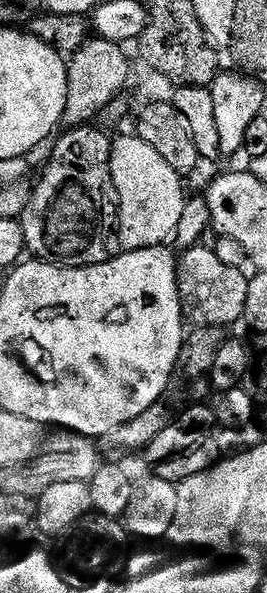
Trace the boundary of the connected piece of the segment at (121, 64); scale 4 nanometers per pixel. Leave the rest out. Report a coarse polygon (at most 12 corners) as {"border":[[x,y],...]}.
{"border":[[90,39],[67,61],[64,124],[96,122],[131,81],[120,44]]}

